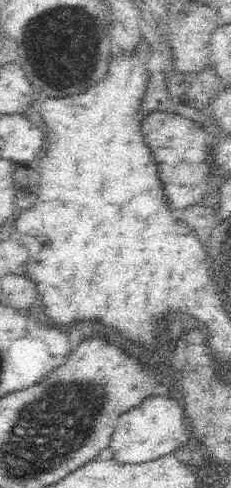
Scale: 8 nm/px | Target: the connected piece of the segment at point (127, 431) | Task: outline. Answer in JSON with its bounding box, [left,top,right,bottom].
[112,396,191,462]

